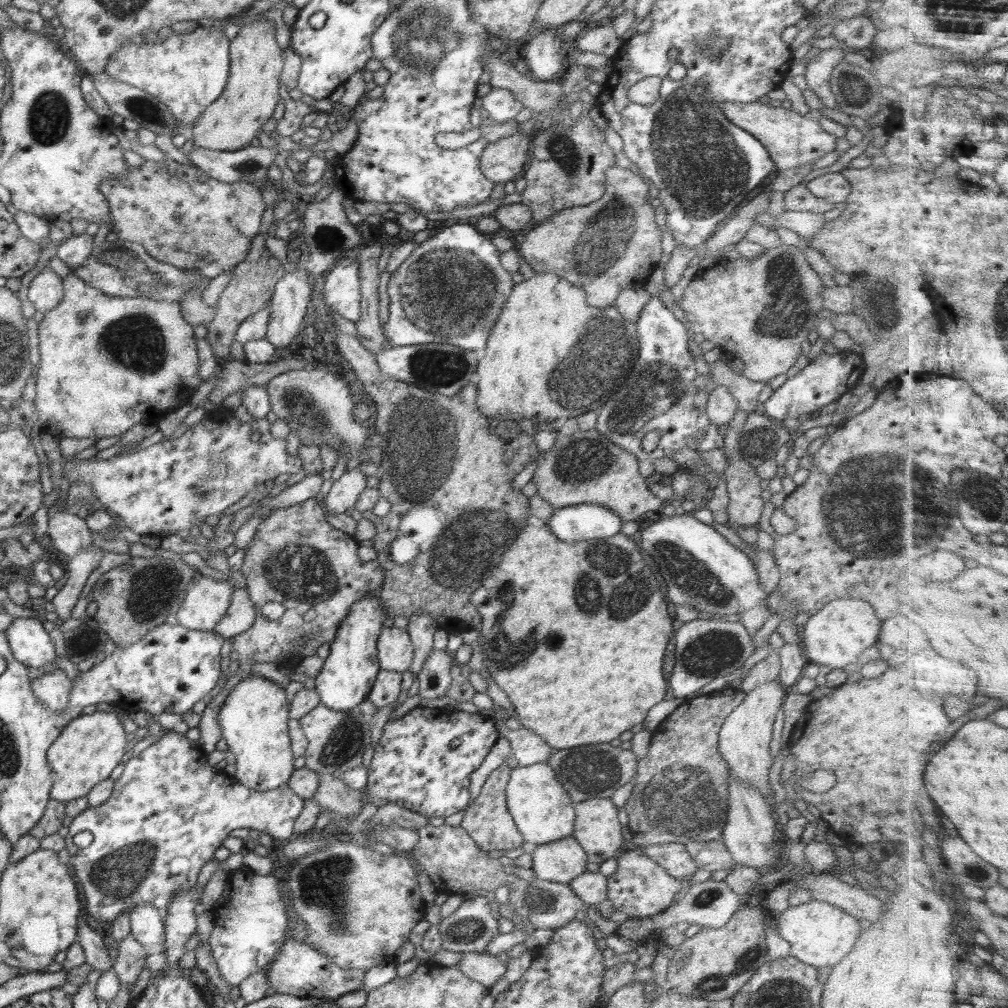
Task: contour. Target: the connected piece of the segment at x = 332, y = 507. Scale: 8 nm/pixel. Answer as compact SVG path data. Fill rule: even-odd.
M359 467L345 470L338 480L333 482L327 496L324 497L325 514L342 514L353 508L358 495L366 488L367 476Z

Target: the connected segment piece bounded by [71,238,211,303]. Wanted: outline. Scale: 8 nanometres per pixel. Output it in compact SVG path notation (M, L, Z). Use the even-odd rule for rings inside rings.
M122 239L104 241L93 247L81 267L71 268L78 279L93 285L96 289L111 296L143 297L158 302L182 302L186 294L196 294L202 299L203 291L211 279L198 273L198 270L178 268L173 264L156 260L138 243L128 243Z

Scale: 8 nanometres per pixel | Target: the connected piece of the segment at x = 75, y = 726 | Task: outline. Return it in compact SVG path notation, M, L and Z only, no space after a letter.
M97 710L73 718L48 747L46 760L53 777L50 798L66 804L86 797L98 782L108 780L114 768L122 762L126 734L122 721L113 712Z

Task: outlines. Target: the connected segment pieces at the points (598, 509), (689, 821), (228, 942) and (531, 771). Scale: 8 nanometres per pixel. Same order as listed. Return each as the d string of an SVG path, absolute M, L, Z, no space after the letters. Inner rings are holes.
M584 503L555 509L547 524L560 540L574 544L614 536L622 520L605 506Z
M724 687L707 694L698 695L695 699L686 700L685 705L678 711L671 713L663 723L652 733L652 740L648 749L648 754L644 758L637 760L637 774L634 777L634 789L632 790L630 799L626 802L625 811L628 814L628 827L632 833L631 842L640 849L650 845L661 845L666 843L682 843L686 842L714 842L720 841L723 834L726 820L728 820L728 806L730 806L730 795L728 795L728 780L730 780L729 766L722 758L719 752L719 730L724 724L725 718L744 700L746 693L739 688Z
M242 865L228 874L224 893L211 909L214 928L209 936L208 945L222 978L232 987L238 986L245 978L256 974L266 964L272 962L288 938L284 935L286 929L288 930L288 917L286 917L288 910L282 902L276 884L280 880L282 879L278 873L262 876Z
M545 763L532 766L516 766L510 774L506 788L506 803L509 813L526 843L546 844L572 836L576 813L560 782L554 778L554 770Z

